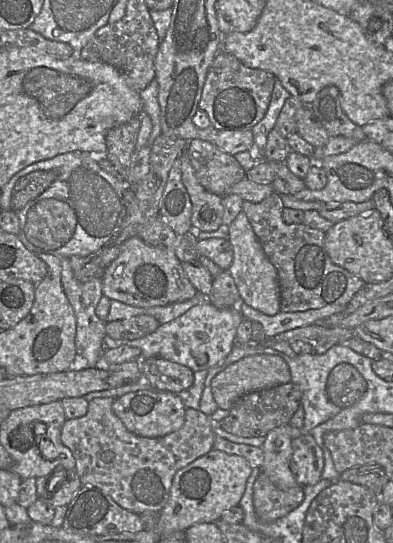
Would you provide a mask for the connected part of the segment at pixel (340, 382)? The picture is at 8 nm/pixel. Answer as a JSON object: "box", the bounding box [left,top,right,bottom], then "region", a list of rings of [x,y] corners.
{"box":[326,364,367,409],"region":[[[338,364],[329,374],[326,383],[328,399],[341,409],[356,404],[367,389],[367,383],[351,364]]]}

